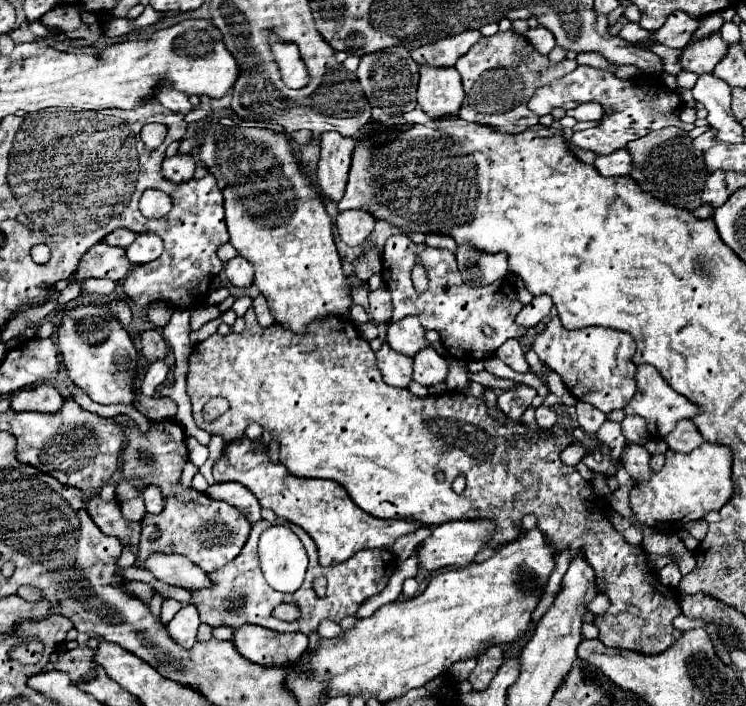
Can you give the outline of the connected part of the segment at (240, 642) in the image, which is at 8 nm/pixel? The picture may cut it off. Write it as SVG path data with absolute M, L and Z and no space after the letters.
M257 625L235 629L233 645L237 653L257 665L279 665L297 661L307 649L309 641L303 633L277 633Z

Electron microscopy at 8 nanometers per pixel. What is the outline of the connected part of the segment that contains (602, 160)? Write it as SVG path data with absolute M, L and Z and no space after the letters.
M627 149L615 151L613 155L601 155L595 159L593 167L603 175L603 177L623 177L629 173L631 167L631 155Z

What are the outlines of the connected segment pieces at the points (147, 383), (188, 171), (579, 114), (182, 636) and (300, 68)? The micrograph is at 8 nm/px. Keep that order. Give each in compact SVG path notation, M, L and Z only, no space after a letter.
M163 361L151 363L147 369L147 375L143 379L143 385L141 385L141 393L147 397L153 397L157 393L159 385L167 379L167 373L169 373L169 367Z
M175 155L163 161L161 175L173 183L185 183L187 179L193 177L195 171L195 161L191 155Z
M583 103L583 105L567 111L567 115L577 121L599 121L603 115L603 109L599 103Z
M185 605L169 623L167 631L169 635L181 645L181 647L193 647L197 641L197 629L199 629L199 613L193 605Z
M271 39L271 43L273 43L271 49L273 49L275 61L281 69L285 85L291 87L291 89L305 87L305 83L309 81L309 75L307 75L307 69L305 69L305 63L303 63L301 55L299 55L297 45L281 43L279 39Z

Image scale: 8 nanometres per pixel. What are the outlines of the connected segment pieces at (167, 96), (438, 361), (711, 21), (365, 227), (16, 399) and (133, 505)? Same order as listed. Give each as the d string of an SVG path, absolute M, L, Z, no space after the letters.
M161 83L161 87L157 87L155 99L161 105L165 105L165 107L169 107L173 111L179 111L183 115L193 109L189 97L187 95L181 95L181 91L173 91L173 87L169 87L169 83Z
M431 347L413 357L413 381L431 387L447 377L447 361Z
M713 13L713 15L707 15L703 19L699 19L699 29L695 31L693 39L701 39L701 37L707 37L711 33L717 33L723 25L723 19L719 13Z
M343 211L337 215L337 233L341 241L349 247L365 245L373 227L375 219L367 211Z
M43 383L13 393L9 403L13 411L59 411L63 397L53 385Z
M135 497L135 499L123 501L123 503L121 503L121 509L123 509L123 517L125 517L127 521L141 521L143 515L145 515L143 497Z

